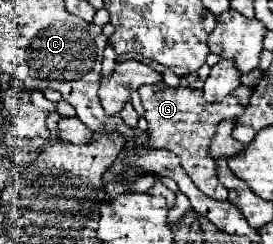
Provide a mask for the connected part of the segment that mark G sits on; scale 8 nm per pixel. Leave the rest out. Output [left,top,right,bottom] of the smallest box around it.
[139,85,243,201]

